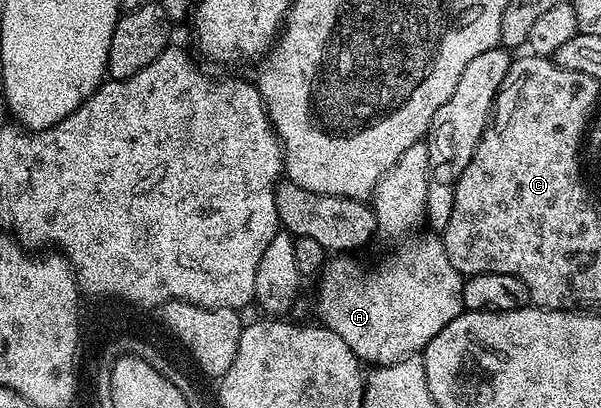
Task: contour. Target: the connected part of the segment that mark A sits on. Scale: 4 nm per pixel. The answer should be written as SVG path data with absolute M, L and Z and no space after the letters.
M423 140L415 141L410 147L406 147L406 151L398 159L398 163L394 167L390 167L390 171L386 171L383 179L376 184L376 192L370 198L370 204L373 211L376 212L376 227L379 236L385 237L388 241L400 241L396 245L396 250L392 253L392 258L385 265L380 265L377 269L372 269L369 273L364 273L364 269L355 261L352 255L336 255L325 264L322 272L319 274L320 294L316 297L316 309L320 312L319 320L322 322L323 328L334 331L342 339L346 339L346 347L350 347L350 351L354 351L354 355L369 366L379 367L382 365L393 365L399 361L404 361L408 357L415 357L423 354L424 349L430 343L430 339L434 339L434 335L438 335L438 331L442 331L442 327L446 327L446 323L454 320L458 314L465 312L464 300L462 299L462 291L464 290L465 278L454 267L454 263L450 263L450 259L446 255L446 247L443 240L437 234L431 231L423 231L426 225L426 191L428 190L428 147Z

